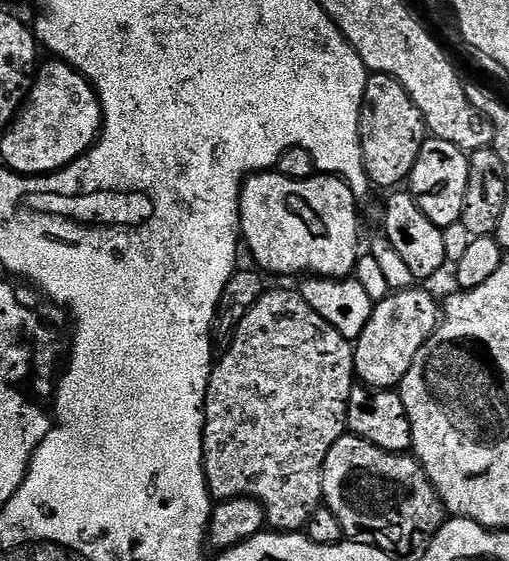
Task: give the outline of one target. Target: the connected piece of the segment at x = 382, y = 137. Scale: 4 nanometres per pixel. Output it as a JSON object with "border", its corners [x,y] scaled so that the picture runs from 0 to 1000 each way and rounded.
{"border":[[[727,130],[721,155],[709,185],[709,210],[705,212],[705,241],[709,242],[709,267],[717,292],[717,316],[733,321],[754,340],[772,340],[802,324],[807,305],[815,298],[815,283],[823,283],[823,269],[839,250],[835,214],[815,191],[807,169],[782,144],[758,130]]]}

